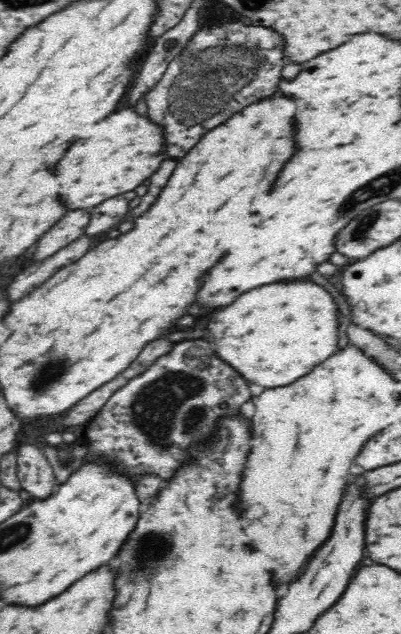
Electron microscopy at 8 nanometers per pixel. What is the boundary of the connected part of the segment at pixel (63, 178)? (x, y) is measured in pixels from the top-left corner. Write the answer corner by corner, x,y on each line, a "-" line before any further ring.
133,108
119,110
91,128
91,136
75,142
57,166
59,192
69,208
95,206
109,196
131,192
151,178
167,158
165,128

